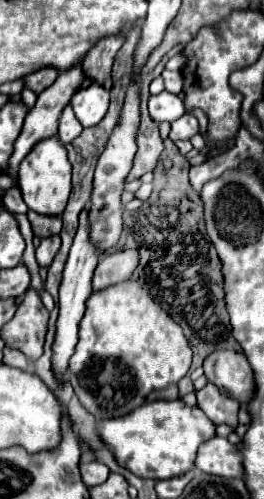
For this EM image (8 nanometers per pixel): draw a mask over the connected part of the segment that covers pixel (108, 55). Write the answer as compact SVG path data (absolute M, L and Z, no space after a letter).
M107 37L107 41L99 41L91 53L87 53L87 61L83 61L83 73L87 79L93 79L95 83L103 85L105 89L111 89L111 65L115 59L115 53L123 45L125 37Z

